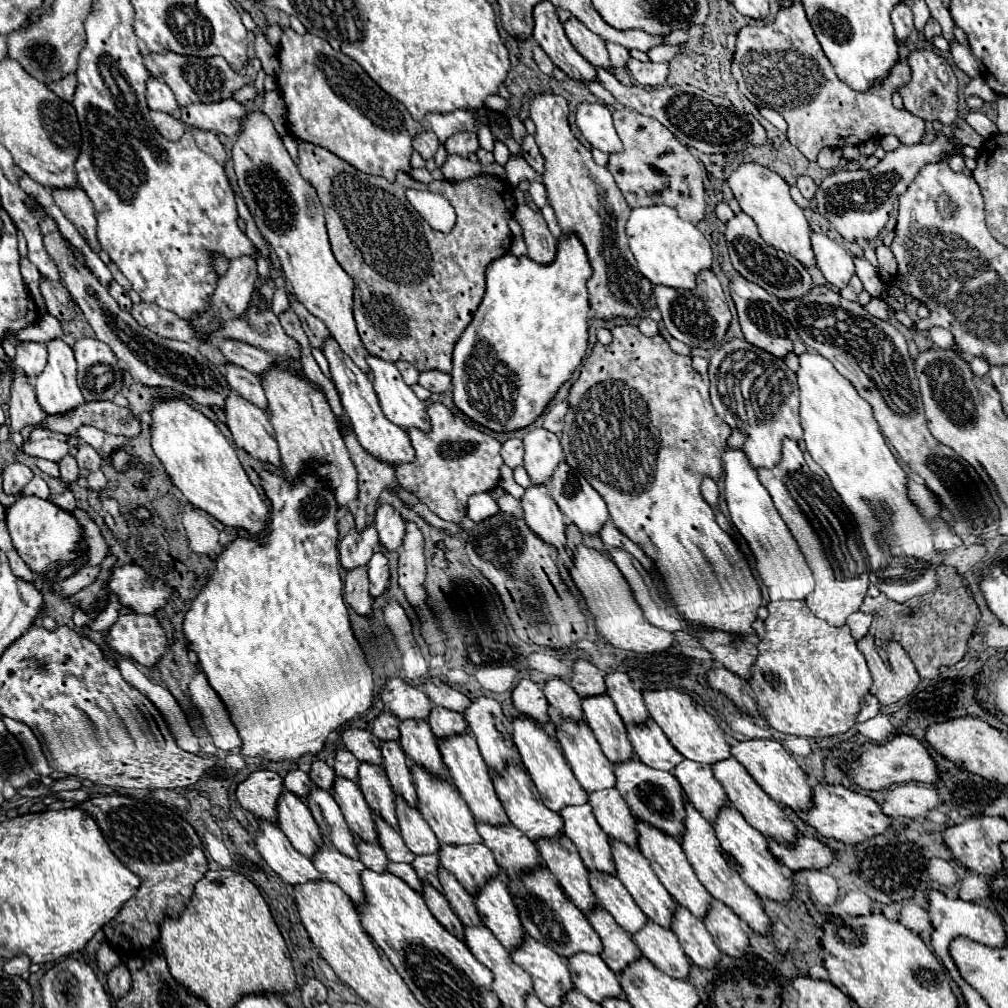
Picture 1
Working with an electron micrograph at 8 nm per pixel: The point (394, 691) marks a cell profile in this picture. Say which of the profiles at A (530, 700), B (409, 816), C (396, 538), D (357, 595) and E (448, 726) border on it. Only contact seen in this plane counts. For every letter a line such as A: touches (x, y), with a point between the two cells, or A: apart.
A: apart
B: apart
C: apart
D: apart
E: touches (429, 712)

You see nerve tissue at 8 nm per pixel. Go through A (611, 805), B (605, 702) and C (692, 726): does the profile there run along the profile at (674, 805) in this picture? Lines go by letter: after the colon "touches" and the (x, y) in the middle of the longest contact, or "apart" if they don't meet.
A: touches (626, 802)
B: touches (624, 761)
C: apart

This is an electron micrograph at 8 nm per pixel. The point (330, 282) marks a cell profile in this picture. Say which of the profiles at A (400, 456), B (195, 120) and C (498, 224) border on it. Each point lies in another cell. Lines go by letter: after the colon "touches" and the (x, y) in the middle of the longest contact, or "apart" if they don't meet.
A: touches (350, 357)
B: touches (241, 124)
C: touches (334, 255)

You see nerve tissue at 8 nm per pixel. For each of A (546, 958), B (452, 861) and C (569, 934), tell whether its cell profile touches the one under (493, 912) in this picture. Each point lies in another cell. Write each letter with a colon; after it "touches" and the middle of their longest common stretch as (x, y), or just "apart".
A: touches (519, 944)
B: touches (485, 884)
C: touches (516, 906)

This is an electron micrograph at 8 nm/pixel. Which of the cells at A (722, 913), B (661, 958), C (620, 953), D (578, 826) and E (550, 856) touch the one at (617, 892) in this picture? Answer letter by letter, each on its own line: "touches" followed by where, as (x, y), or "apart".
A: apart
B: touches (641, 928)
C: touches (615, 920)
D: touches (603, 872)
E: touches (592, 889)

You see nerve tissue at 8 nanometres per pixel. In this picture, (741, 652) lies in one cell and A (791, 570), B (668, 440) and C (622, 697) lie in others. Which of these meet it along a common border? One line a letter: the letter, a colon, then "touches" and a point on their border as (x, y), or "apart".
A: apart
B: touches (724, 631)
C: apart

